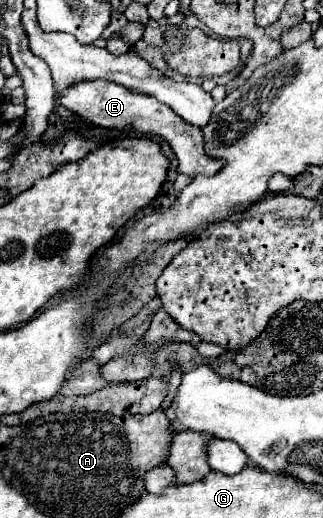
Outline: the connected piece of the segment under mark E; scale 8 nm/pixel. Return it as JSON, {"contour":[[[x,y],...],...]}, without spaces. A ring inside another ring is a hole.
{"contour":[[[98,79],[98,81],[72,85],[70,91],[60,97],[60,103],[68,111],[86,119],[88,123],[104,127],[104,129],[152,133],[152,135],[164,137],[178,157],[178,171],[184,175],[190,175],[190,177],[194,177],[194,175],[216,175],[224,167],[222,159],[212,159],[204,151],[202,129],[192,127],[190,123],[180,119],[180,115],[176,115],[168,105],[160,103],[158,99],[154,99],[150,95],[136,95],[118,83]]]}

